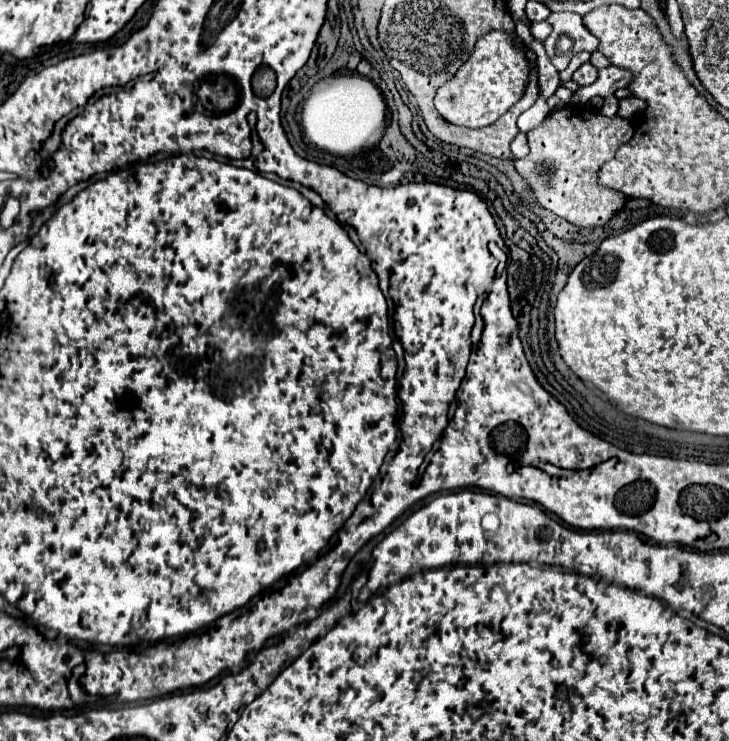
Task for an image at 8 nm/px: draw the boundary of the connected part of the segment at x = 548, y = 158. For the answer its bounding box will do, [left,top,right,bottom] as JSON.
[514,105,634,227]

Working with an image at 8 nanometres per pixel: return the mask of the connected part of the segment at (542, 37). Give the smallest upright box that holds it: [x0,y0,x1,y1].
[532,21,552,41]

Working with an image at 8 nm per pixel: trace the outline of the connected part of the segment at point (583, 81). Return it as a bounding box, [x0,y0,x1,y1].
[572,63,598,85]

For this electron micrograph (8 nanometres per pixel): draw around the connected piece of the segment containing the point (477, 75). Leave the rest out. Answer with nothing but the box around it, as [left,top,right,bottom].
[434,31,528,129]

